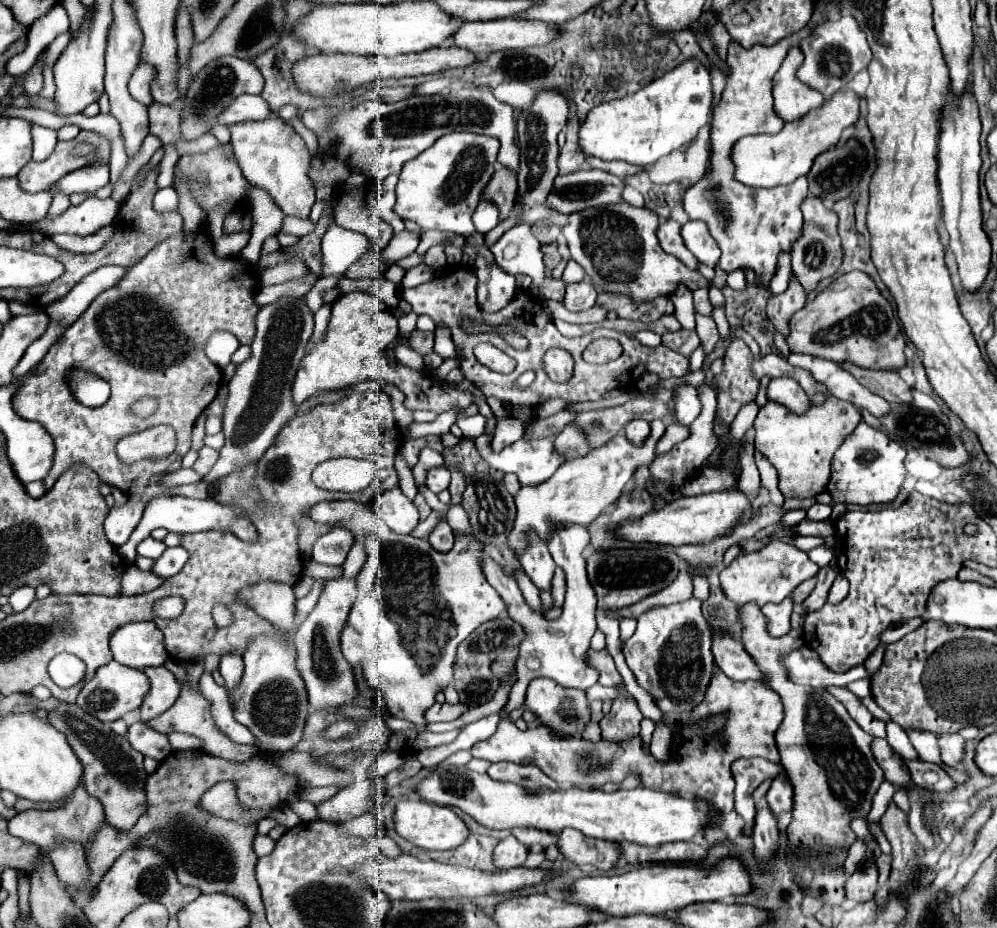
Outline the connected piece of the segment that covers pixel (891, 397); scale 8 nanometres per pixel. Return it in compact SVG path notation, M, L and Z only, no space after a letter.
M840 364L844 366L844 370L848 370L852 376L856 376L856 380L866 386L870 392L882 396L886 402L890 404L910 404L912 396L910 396L910 386L904 384L904 380L890 372L890 370L864 370L860 366L852 366L852 364Z

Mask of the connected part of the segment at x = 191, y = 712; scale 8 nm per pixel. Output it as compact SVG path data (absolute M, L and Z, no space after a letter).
M170 658L166 664L164 664L176 678L182 680L182 692L176 700L176 704L172 708L168 708L164 714L160 714L158 718L150 720L148 726L152 726L154 730L160 730L162 734L170 734L170 732L184 732L184 734L192 734L192 736L198 736L202 742L204 742L204 752L212 754L212 756L218 756L218 758L226 758L226 760L234 760L234 762L244 762L248 758L252 758L258 748L256 746L242 746L242 744L236 744L232 742L228 736L224 736L218 726L214 724L212 720L212 714L210 714L210 704L208 700L200 694L200 692L192 692L188 682L186 682L186 668L182 662L176 662L174 658Z

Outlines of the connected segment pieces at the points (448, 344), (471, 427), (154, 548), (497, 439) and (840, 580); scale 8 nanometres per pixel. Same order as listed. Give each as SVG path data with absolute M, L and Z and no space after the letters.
M436 330L436 346L434 346L434 352L442 358L442 360L450 360L456 356L454 352L454 344L450 340L450 332L448 330Z
M482 414L462 416L462 418L458 418L456 424L462 428L464 436L468 436L468 438L476 438L476 436L480 436L486 430L486 418Z
M146 538L138 544L138 554L140 556L146 556L146 558L152 558L152 560L158 560L166 550L166 544L164 542L158 542L154 538Z
M514 416L502 418L496 424L496 432L494 432L494 440L492 440L492 450L500 452L506 446L510 446L516 440L520 440L522 436L524 436L524 426L522 426L520 418L514 418Z
M840 574L840 576L836 576L836 580L834 580L832 588L830 588L828 604L840 604L846 596L848 596L848 580Z

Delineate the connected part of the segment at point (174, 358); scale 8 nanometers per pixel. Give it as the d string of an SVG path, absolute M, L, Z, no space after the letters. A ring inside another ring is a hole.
M202 228L202 232L200 230L196 230L196 232L180 230L180 234L166 238L152 252L148 252L138 264L128 268L124 278L114 288L102 292L98 296L98 300L94 300L88 306L88 310L56 340L56 344L48 350L48 354L38 364L34 374L26 378L26 382L20 386L18 394L14 396L16 414L22 416L24 420L32 420L32 422L42 424L54 440L52 470L48 472L48 478L44 478L46 490L50 490L54 486L58 476L72 462L84 462L108 486L118 488L122 492L128 490L130 502L120 506L120 508L112 508L106 516L106 522L104 522L106 538L116 548L128 542L128 538L134 532L134 528L138 526L142 512L144 512L144 506L148 504L150 498L154 498L158 494L182 494L182 496L190 496L190 498L210 498L212 496L212 490L206 482L178 486L178 488L164 488L158 484L158 480L164 472L174 472L180 468L182 456L190 450L192 426L194 426L196 418L202 414L202 410L214 400L214 396L218 394L218 388L222 384L220 368L214 362L210 362L208 356L204 354L204 344L210 338L210 334L214 334L218 330L230 330L232 334L236 334L240 344L252 344L252 338L256 334L256 314L260 310L260 306L254 300L256 288L258 288L258 266L256 264L246 262L240 256L228 256L228 258L218 256L214 250L214 242L212 242L208 230L204 230L204 228ZM132 312L156 312L156 314L144 314L148 318L154 316L156 326L154 328L142 328L138 322L134 328ZM70 368L82 368L82 370L94 372L100 378L104 378L112 388L112 396L108 398L108 402L100 408L82 406L68 390L66 372ZM144 396L150 396L150 398L154 396L158 402L158 408L152 416L138 418L132 414L130 408L134 402L138 402ZM158 424L168 424L174 428L176 450L168 458L156 458L156 460L148 458L144 462L134 462L132 466L122 464L116 456L116 450L114 450L116 442L122 436L132 434L132 428L144 428L144 426L152 428Z

